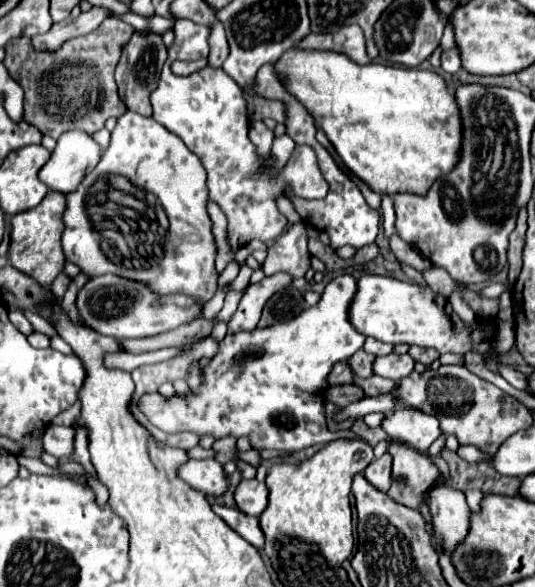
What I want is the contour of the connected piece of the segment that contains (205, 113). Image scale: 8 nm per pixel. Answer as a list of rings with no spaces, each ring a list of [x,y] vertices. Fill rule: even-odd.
[[[176,20],[176,38],[168,48],[168,60],[160,74],[158,88],[150,94],[150,102],[154,108],[154,120],[180,136],[180,140],[200,158],[202,166],[206,168],[210,200],[218,202],[218,206],[228,216],[230,246],[238,250],[254,238],[270,242],[284,232],[288,220],[278,212],[276,198],[284,194],[286,184],[290,184],[296,196],[316,200],[326,196],[328,182],[322,178],[316,152],[312,152],[308,146],[296,146],[292,158],[276,178],[270,176],[270,166],[264,170],[264,174],[260,174],[262,160],[258,158],[256,148],[248,138],[248,118],[240,86],[228,74],[224,74],[222,68],[202,68],[188,76],[178,76],[170,70],[172,62],[176,60],[190,62],[206,58],[210,50],[208,32],[210,28],[204,28],[202,24]]]

